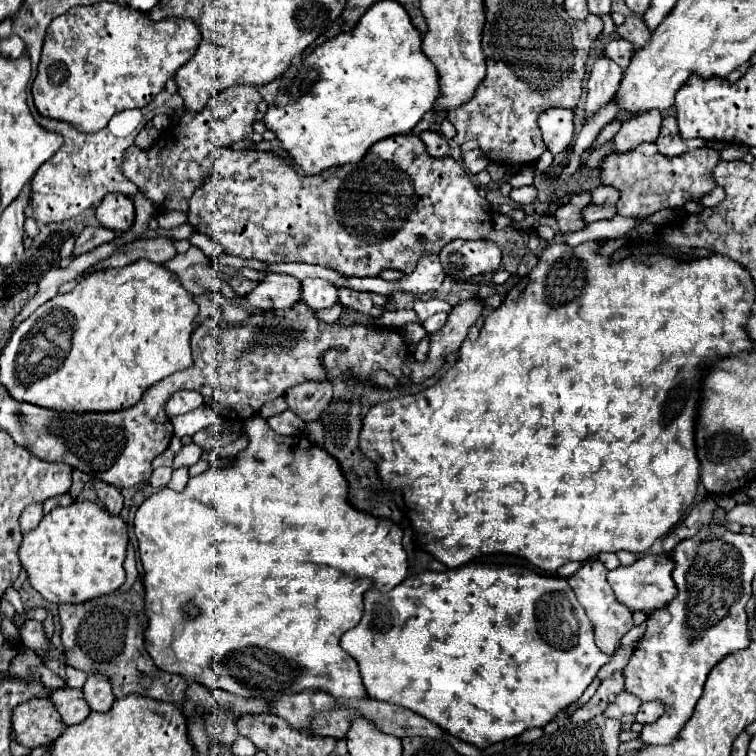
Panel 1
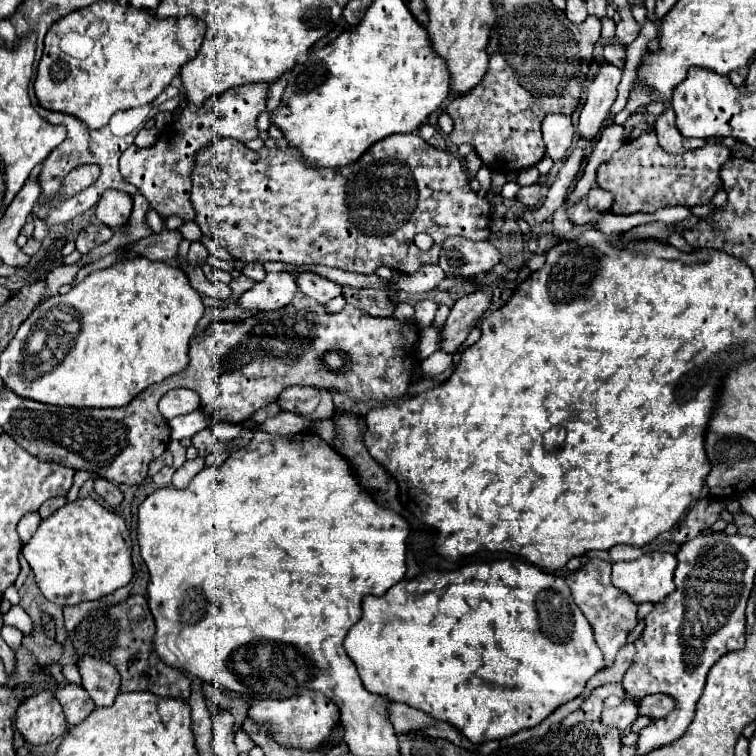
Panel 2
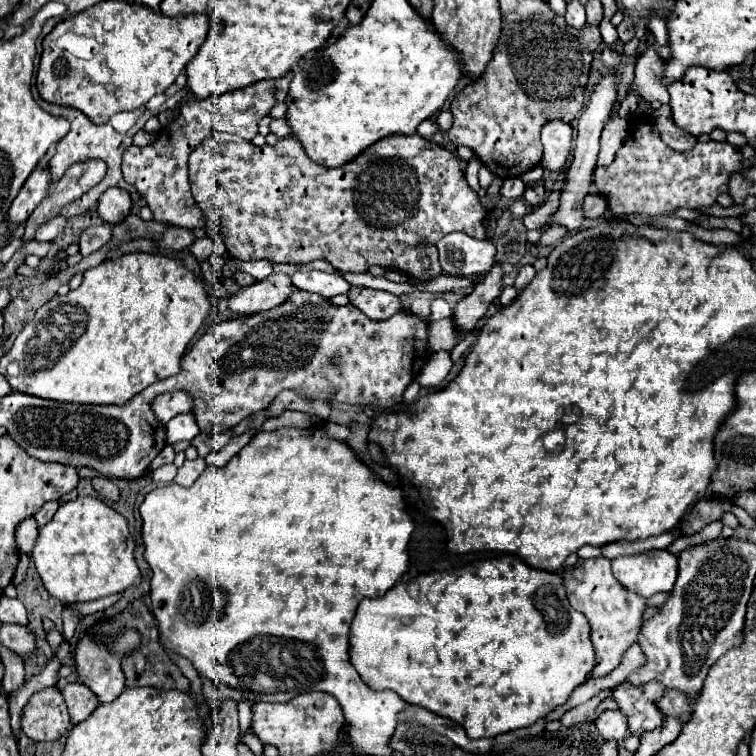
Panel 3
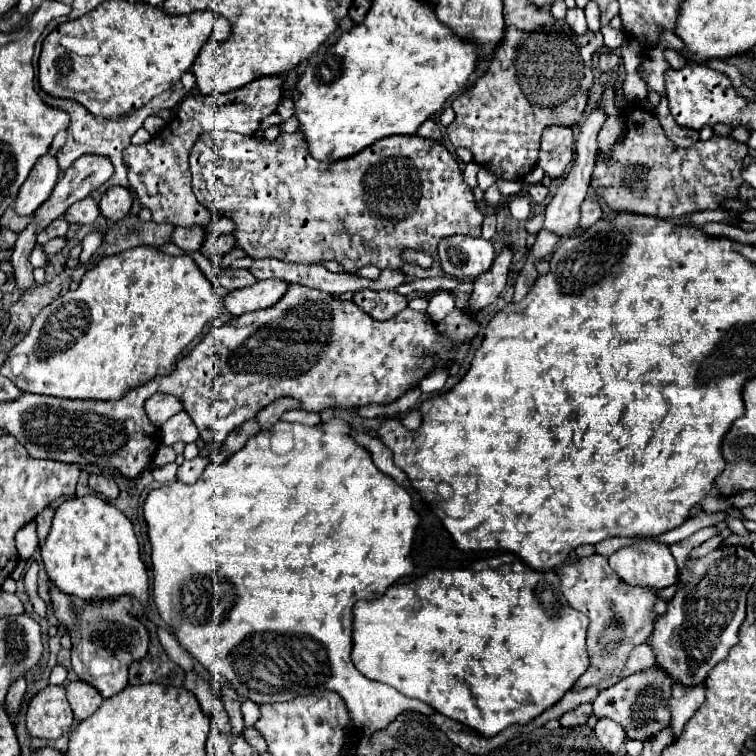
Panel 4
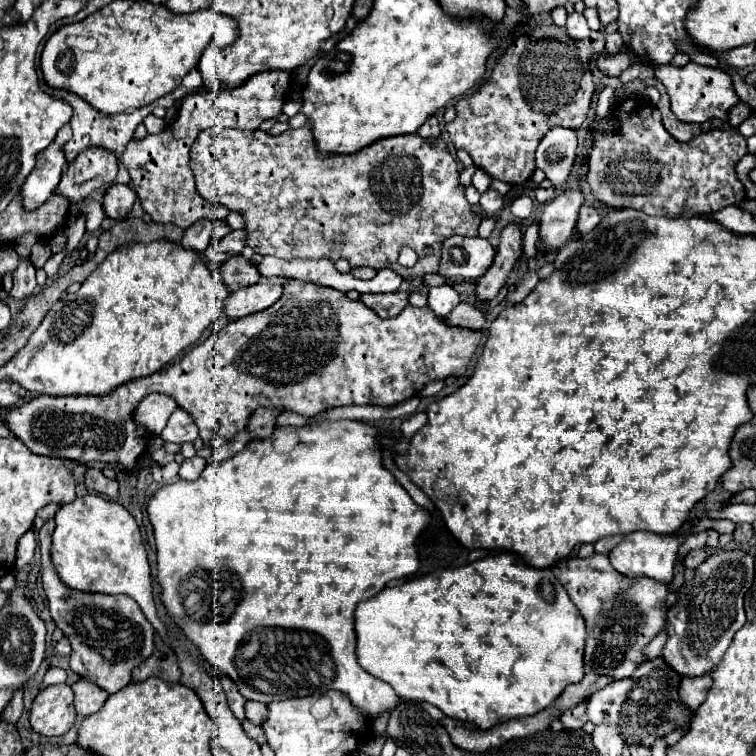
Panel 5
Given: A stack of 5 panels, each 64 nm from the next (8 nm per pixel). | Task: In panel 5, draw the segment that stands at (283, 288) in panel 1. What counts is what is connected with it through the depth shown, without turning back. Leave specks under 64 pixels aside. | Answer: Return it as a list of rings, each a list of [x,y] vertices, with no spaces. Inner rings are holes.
[[[258,282],[248,288],[240,288],[236,292],[228,294],[226,300],[226,314],[236,320],[260,310],[266,310],[282,296],[282,284],[270,284],[270,282]]]

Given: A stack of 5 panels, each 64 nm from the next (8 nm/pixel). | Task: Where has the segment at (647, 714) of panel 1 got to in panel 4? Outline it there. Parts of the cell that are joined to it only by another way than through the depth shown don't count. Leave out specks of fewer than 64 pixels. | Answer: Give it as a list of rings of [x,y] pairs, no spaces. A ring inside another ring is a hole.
[[[704,684],[700,686],[674,686],[672,696],[668,698],[668,710],[672,712],[672,728],[676,734],[680,734],[686,726],[686,722],[694,716],[694,712],[704,702]]]

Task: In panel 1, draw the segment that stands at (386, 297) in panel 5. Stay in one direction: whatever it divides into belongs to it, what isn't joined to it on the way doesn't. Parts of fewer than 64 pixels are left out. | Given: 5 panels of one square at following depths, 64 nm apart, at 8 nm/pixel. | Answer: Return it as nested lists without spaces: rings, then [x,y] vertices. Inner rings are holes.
[[[348,288],[338,290],[338,302],[344,308],[368,314],[368,316],[380,316],[386,310],[386,296],[380,294],[366,294],[366,292],[354,292]]]

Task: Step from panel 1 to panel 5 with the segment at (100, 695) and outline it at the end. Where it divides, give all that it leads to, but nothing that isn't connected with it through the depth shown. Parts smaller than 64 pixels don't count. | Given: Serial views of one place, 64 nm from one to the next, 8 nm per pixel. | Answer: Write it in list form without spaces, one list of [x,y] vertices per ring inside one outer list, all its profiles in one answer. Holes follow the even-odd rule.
[[[54,518],[42,524],[38,530],[38,542],[42,550],[42,584],[48,598],[50,614],[56,626],[72,644],[70,668],[96,686],[104,688],[108,694],[114,694],[130,684],[130,672],[144,662],[154,650],[154,628],[144,618],[140,606],[124,594],[86,594],[66,588],[56,576],[50,562],[50,536],[54,532]]]

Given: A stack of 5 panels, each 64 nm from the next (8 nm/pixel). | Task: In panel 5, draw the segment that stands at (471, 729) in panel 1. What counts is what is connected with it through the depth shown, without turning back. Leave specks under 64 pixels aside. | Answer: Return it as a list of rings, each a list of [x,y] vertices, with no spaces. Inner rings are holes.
[[[514,554],[490,556],[484,560],[472,562],[468,566],[462,566],[462,568],[448,568],[448,570],[442,570],[442,572],[436,572],[430,576],[408,580],[394,588],[384,588],[378,596],[364,600],[356,606],[354,620],[356,620],[356,658],[358,658],[358,664],[368,674],[388,682],[400,698],[430,702],[436,708],[440,708],[448,718],[470,722],[480,730],[494,728],[496,724],[502,724],[504,720],[538,714],[540,710],[548,708],[556,700],[556,696],[560,696],[564,692],[564,688],[568,684],[578,682],[584,676],[584,640],[586,640],[584,618],[580,616],[578,608],[568,598],[564,586],[556,580],[556,576],[552,576],[552,572],[548,568],[544,568],[544,570],[532,568]]]

